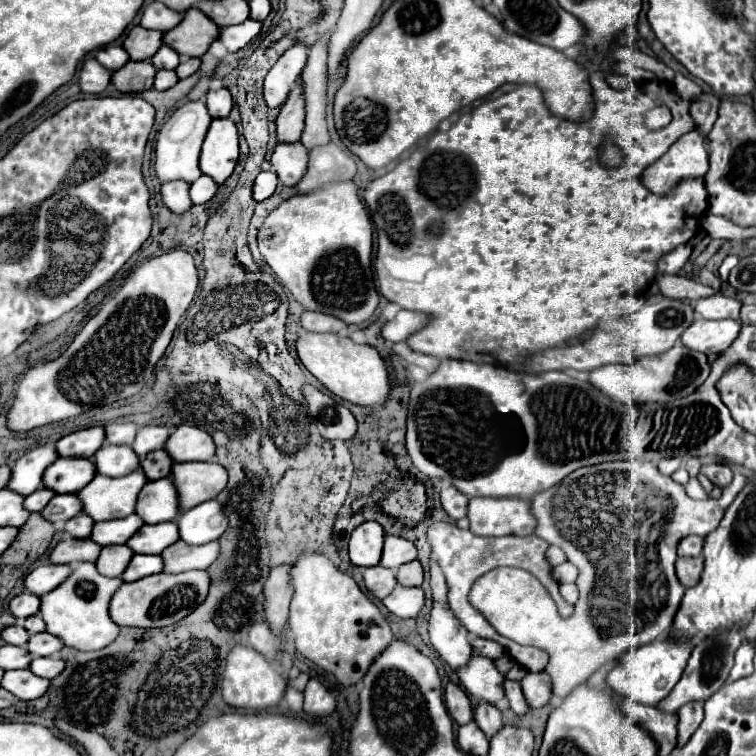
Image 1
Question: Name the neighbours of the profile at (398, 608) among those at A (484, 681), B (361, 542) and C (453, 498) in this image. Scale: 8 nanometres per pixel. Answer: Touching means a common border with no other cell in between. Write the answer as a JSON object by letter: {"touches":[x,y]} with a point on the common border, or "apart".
{"A":"apart","B":"apart","C":"apart"}

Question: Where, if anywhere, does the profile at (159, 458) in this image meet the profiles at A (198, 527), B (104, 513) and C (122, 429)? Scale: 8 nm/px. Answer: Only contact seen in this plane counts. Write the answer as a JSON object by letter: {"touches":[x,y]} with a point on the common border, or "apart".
{"A":"apart","B":{"touches":[144,473]},"C":"apart"}

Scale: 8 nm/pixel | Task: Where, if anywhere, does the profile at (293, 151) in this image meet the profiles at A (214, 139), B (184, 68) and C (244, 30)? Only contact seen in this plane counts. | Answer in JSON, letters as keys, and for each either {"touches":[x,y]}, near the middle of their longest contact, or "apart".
{"A":"apart","B":"apart","C":"apart"}

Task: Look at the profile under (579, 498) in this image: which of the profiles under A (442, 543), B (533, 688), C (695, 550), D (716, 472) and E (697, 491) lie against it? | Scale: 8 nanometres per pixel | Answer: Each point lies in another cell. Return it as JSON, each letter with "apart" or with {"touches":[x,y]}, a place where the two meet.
{"A":{"touches":[494,626]},"B":{"touches":[550,684]},"C":{"touches":[683,538]},"D":{"touches":[729,482]},"E":{"touches":[692,497]}}

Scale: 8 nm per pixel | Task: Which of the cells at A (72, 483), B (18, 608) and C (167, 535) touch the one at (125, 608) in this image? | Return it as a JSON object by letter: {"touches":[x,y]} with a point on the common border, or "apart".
{"A":"apart","B":"apart","C":"apart"}

